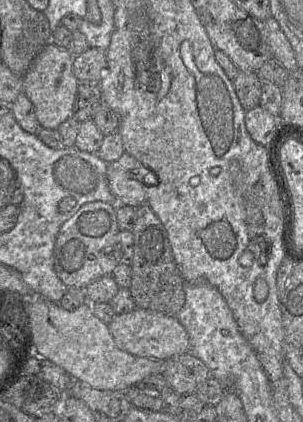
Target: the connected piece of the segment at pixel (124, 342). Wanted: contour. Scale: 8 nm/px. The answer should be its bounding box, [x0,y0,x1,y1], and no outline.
[108,307,189,360]

